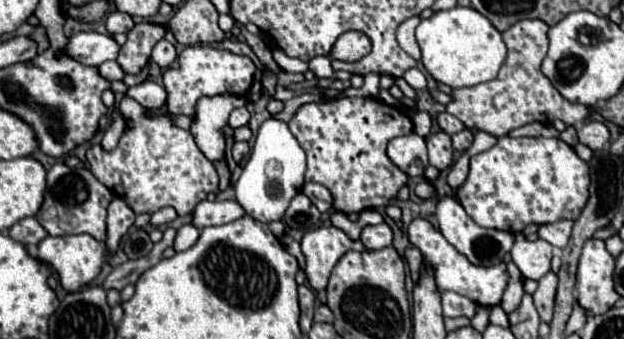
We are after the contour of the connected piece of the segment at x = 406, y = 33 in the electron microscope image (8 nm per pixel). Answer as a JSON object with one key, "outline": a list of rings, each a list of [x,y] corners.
{"outline":[[[412,16],[406,22],[402,22],[396,30],[396,40],[398,40],[400,48],[404,52],[408,52],[414,60],[420,60],[420,56],[422,56],[418,42],[416,42],[416,36],[414,36],[414,30],[416,30],[418,24],[420,24],[420,16]]]}

